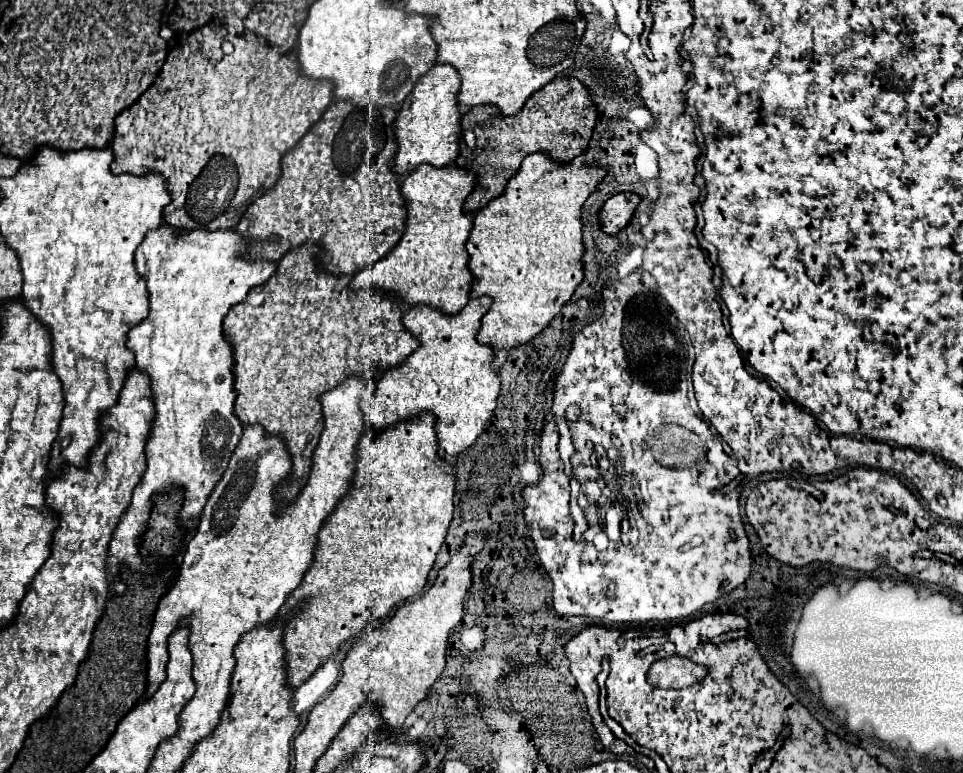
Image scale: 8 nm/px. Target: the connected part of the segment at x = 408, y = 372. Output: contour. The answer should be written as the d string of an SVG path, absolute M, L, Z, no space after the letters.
M478 297L470 299L456 315L446 315L444 311L422 303L412 305L404 313L402 323L418 337L420 347L398 367L386 369L378 379L376 395L362 401L368 429L380 433L388 425L410 419L414 415L412 411L432 411L438 419L438 455L442 459L454 459L454 455L466 451L476 441L490 421L500 393L500 375L492 369L492 347L476 341L480 319L490 305L490 297Z

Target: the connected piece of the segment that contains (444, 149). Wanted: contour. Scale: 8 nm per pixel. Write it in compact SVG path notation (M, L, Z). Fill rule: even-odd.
M436 63L428 73L424 73L414 85L412 93L404 99L400 113L396 117L396 163L394 171L406 175L420 163L428 165L448 165L454 163L460 149L462 137L462 111L458 105L460 93L460 73L450 63Z

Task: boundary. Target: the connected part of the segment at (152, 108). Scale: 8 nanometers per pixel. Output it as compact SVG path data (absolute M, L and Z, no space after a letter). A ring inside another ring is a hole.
M208 23L196 31L190 33L182 33L180 39L174 39L176 45L170 49L156 81L148 87L148 91L134 103L128 107L128 111L120 113L116 117L116 131L114 131L114 139L112 139L112 149L114 149L114 163L110 165L110 169L120 175L120 173L130 173L130 175L146 175L148 171L156 171L160 175L164 175L168 191L172 201L164 207L164 221L178 227L178 229L208 229L208 231L216 231L216 229L228 229L228 227L236 227L240 217L244 215L246 207L260 197L264 191L268 191L270 187L274 187L274 183L280 177L280 159L282 155L292 149L302 135L322 117L322 113L326 111L326 107L330 105L332 97L334 97L334 87L328 79L308 79L306 75L300 75L300 65L296 61L296 51L282 51L280 47L272 47L268 43L262 41L262 37L248 33L248 35L236 35L234 31L228 31L226 27L218 25L218 23ZM222 41L230 41L232 43L232 53L224 53L222 51Z

